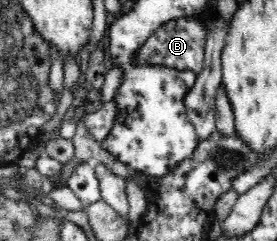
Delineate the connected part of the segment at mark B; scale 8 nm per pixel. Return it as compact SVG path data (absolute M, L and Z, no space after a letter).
M197 18L171 19L158 26L138 49L140 64L157 64L178 71L190 70L195 76L201 76L205 69L205 43L207 25Z

